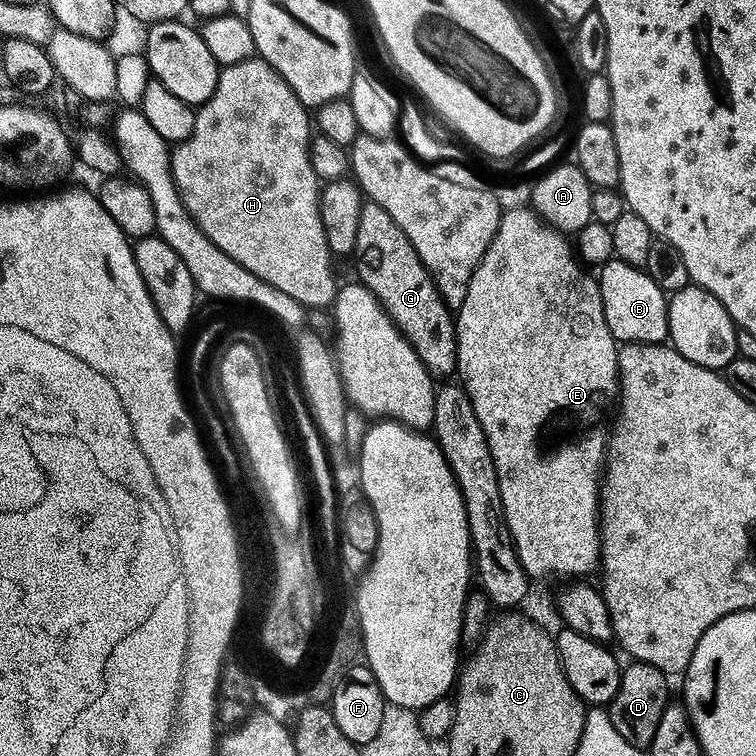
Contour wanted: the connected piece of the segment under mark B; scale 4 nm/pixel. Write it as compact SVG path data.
M618 259L599 265L598 279L606 326L618 342L624 344L663 344L668 340L669 297L643 268L635 268Z

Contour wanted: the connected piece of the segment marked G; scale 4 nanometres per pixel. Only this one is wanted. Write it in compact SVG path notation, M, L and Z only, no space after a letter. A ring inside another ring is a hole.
M365 203L358 218L358 242L354 253L359 283L364 284L378 298L396 328L414 346L418 358L436 378L448 378L457 371L456 321L453 309L446 306L442 294L434 286L430 274L418 258L410 238L382 210L382 206Z

